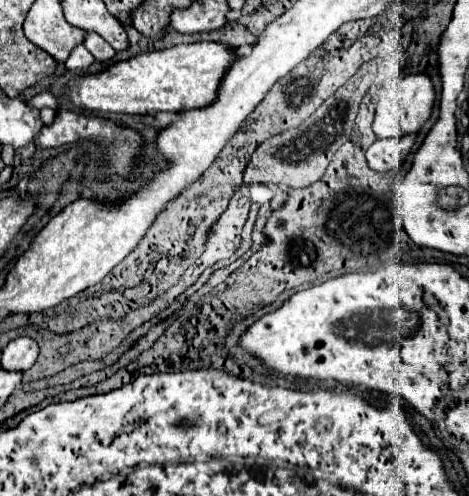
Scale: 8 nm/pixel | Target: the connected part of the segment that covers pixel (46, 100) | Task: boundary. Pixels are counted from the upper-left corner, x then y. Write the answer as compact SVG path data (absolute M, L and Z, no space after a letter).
M44 91L44 93L36 95L36 97L32 97L32 99L28 101L28 105L36 107L36 109L42 109L42 107L52 107L52 109L58 109L58 99L56 99L50 91Z

